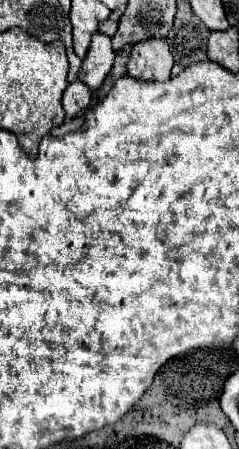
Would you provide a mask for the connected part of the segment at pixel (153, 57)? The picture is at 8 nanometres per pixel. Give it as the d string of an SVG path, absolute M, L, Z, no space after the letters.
M150 38L134 44L128 60L128 76L138 80L168 80L174 58L166 38Z

